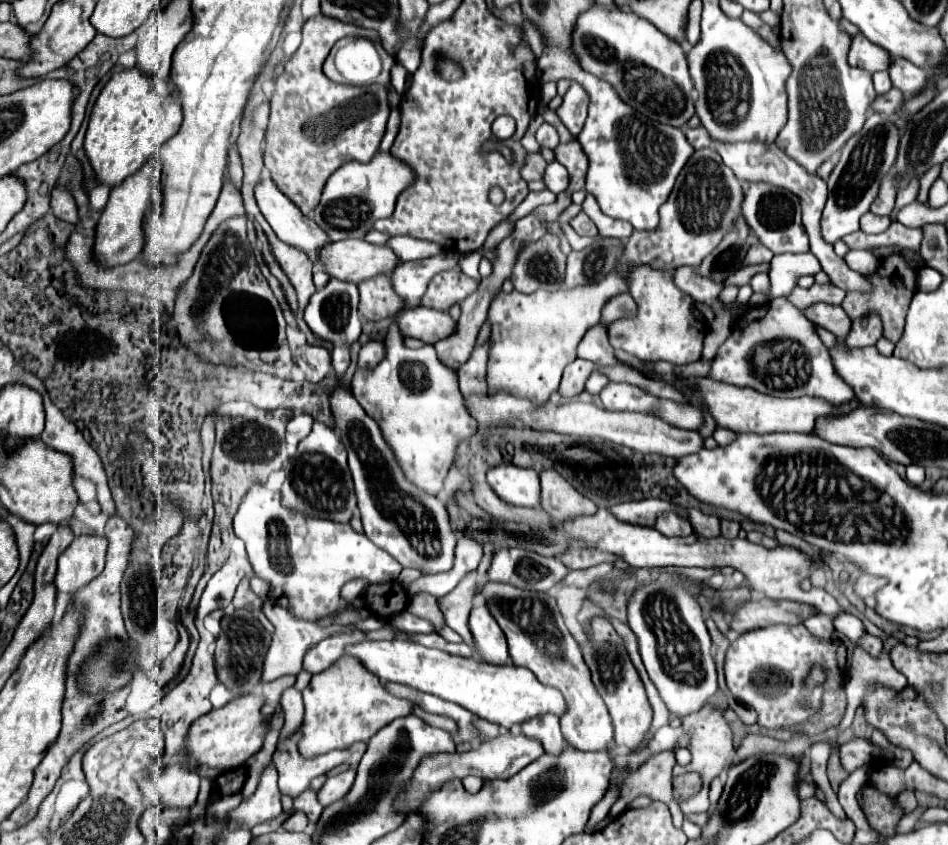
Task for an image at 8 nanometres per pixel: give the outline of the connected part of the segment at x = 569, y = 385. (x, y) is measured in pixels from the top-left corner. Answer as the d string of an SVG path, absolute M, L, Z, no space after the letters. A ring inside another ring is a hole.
M583 358L573 360L563 372L559 394L561 396L577 396L577 394L581 394L585 390L585 382L587 382L587 378L589 378L589 374L593 370L595 370L595 364L591 360L583 360Z

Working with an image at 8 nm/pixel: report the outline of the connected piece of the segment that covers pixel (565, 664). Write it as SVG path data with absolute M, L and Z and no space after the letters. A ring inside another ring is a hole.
M487 582L481 596L507 636L509 656L515 666L529 668L537 680L563 694L567 712L561 716L563 738L579 750L605 750L613 742L613 724L609 712L591 682L591 672L581 656L579 644L569 634L555 598L545 592L523 592L509 584Z

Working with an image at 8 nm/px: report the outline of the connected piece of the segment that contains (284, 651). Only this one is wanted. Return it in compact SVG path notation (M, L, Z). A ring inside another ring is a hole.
M269 598L266 599L265 606L263 606L263 613L275 624L273 644L271 644L271 648L269 648L267 656L265 656L265 664L263 664L263 682L271 682L271 680L277 680L277 678L287 676L287 674L297 676L297 674L301 672L301 662L303 662L303 656L305 656L307 648L309 648L311 644L321 642L321 640L327 638L329 634L335 634L335 632L352 632L355 629L368 632L378 630L384 626L383 620L373 615L356 624L350 624L348 626L335 624L329 628L319 628L315 622L303 622L303 620L293 618L285 608L281 608L279 604L271 602Z

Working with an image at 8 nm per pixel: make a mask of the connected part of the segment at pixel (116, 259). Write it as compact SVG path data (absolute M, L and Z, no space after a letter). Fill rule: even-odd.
M159 156L151 158L135 176L127 178L119 188L111 190L109 202L101 212L95 238L95 258L105 266L127 264L143 250L143 216L151 212L151 204L159 200Z

